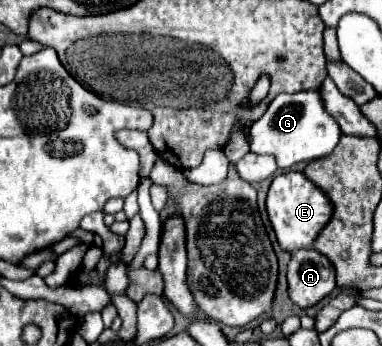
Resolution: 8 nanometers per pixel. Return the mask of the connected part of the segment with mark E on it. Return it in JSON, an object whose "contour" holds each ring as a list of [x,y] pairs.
{"contour":[[[286,171],[274,177],[266,197],[266,209],[276,239],[280,247],[288,253],[296,253],[300,249],[312,247],[314,239],[318,237],[318,233],[324,229],[324,225],[332,215],[332,205],[328,197],[298,171]]]}

